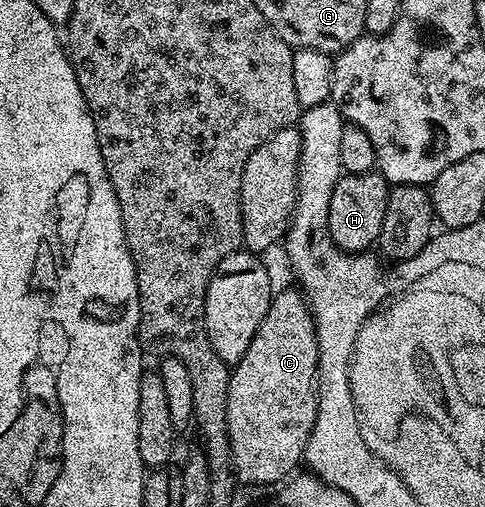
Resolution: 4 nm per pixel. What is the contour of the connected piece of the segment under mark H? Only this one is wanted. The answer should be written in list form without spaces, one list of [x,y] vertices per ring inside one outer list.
[[[377,170],[365,171],[359,175],[343,174],[332,189],[330,208],[328,209],[328,229],[336,246],[344,253],[366,253],[377,244],[384,225],[384,209],[388,209],[388,197],[391,184]]]

